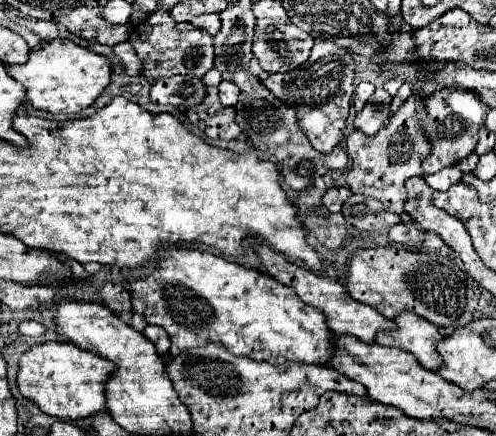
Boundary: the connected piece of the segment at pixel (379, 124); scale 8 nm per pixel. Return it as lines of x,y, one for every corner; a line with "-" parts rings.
377,88
371,100
365,104
361,112
355,116
355,128
365,132
367,136
375,136
377,130
383,128
383,122
389,116
389,106
391,106
391,96
387,90

